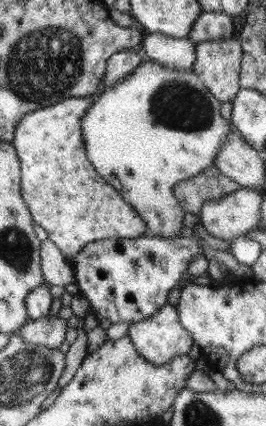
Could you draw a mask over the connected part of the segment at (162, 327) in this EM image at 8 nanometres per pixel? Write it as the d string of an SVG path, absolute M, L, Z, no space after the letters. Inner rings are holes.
M168 303L154 312L150 318L132 323L127 335L132 340L138 354L150 364L166 364L176 357L189 355L193 345L192 336L180 323L178 311L175 306Z

